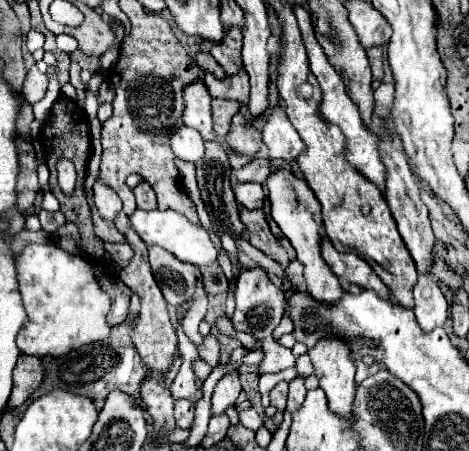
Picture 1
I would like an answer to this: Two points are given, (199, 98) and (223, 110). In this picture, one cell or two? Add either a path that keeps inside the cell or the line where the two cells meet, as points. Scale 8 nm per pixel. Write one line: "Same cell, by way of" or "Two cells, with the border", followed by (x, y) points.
Two cells, with the border (213, 98), (211, 104), (213, 134), (216, 134), (217, 140)

